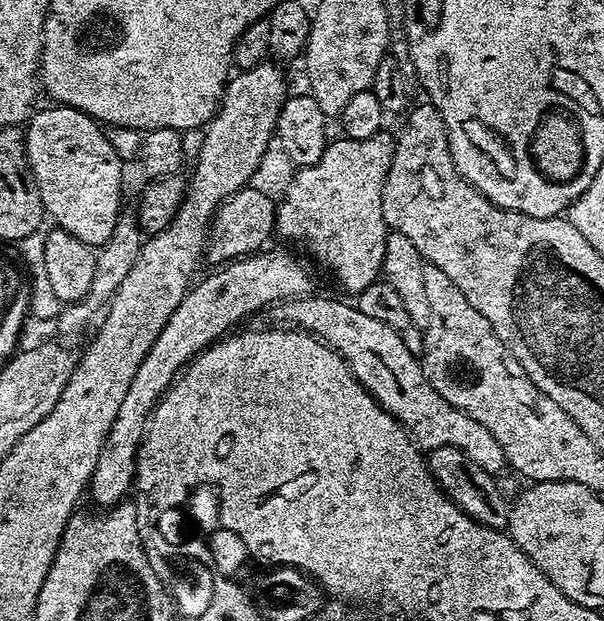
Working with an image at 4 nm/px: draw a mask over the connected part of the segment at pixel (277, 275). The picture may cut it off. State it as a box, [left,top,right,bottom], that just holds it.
[89,250,316,510]

